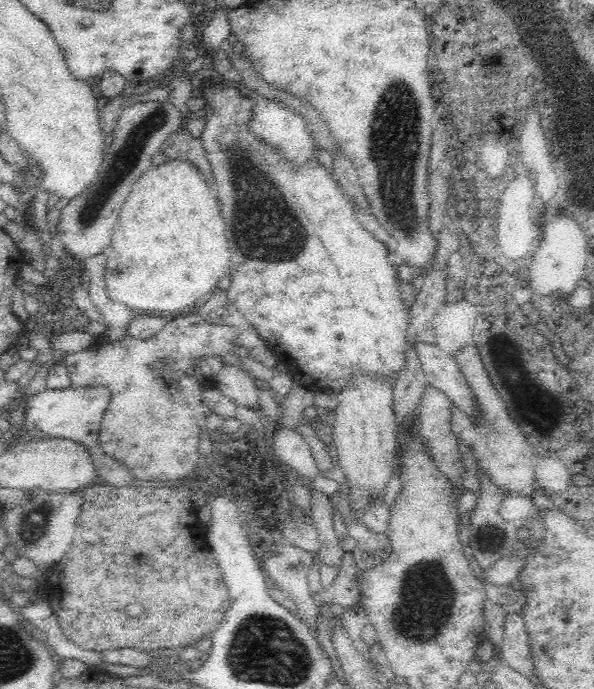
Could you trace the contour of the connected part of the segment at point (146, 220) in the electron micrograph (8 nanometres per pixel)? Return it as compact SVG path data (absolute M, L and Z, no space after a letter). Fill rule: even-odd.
M168 159L162 165L152 165L132 187L116 220L110 245L104 250L107 255L104 285L108 298L128 306L137 314L166 312L174 316L184 314L186 310L194 312L217 288L218 281L231 274L231 250L225 223L220 216L219 200L194 165L180 159Z

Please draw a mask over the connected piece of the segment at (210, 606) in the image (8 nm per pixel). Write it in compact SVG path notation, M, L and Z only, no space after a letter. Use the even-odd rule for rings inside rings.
M136 483L130 486L114 487L110 485L98 486L92 484L86 486L81 491L82 506L80 514L75 520L75 533L72 546L45 577L45 582L41 586L43 596L49 601L50 608L54 615L58 617L62 634L70 641L74 642L84 650L101 652L108 648L119 649L132 647L139 651L154 651L161 648L183 648L186 645L194 645L200 639L209 636L224 621L224 616L229 610L232 602L228 588L223 580L222 570L216 563L215 557L209 548L206 540L204 528L198 527L197 509L192 501L192 495L188 487L183 485L174 487L148 487L137 486ZM133 604L140 604L144 611L138 617L128 614L128 607Z

